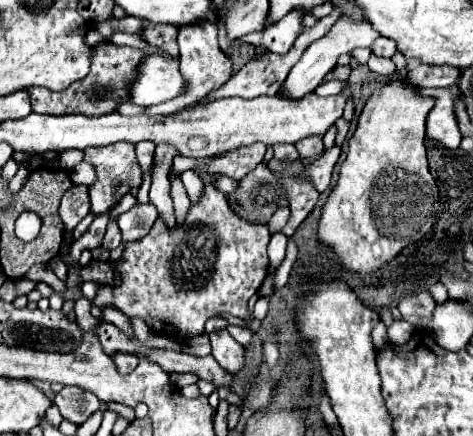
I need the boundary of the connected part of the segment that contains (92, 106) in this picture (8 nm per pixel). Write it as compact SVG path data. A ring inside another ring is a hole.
M107 41L93 47L93 59L89 75L81 81L75 81L65 91L53 93L49 89L27 87L25 91L31 97L31 109L35 113L49 115L107 115L107 111L115 111L121 105L121 95L125 95L125 87L129 87L129 79L133 79L133 67L141 63L145 53L133 47L119 47Z

